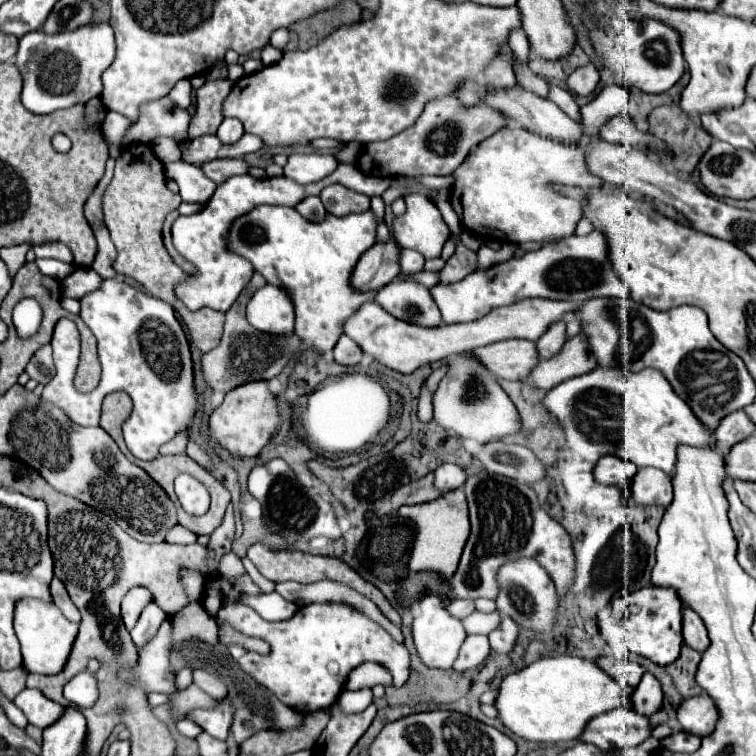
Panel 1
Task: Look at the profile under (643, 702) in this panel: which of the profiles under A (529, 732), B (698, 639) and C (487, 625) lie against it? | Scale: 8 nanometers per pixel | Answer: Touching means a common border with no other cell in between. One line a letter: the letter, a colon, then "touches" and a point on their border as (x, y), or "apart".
A: touches (631, 698)
B: apart
C: apart

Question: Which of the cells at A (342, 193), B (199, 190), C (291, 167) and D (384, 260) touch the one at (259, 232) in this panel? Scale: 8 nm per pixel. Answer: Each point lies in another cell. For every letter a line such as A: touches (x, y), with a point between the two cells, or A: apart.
A: touches (348, 213)
B: apart
C: apart
D: touches (354, 269)

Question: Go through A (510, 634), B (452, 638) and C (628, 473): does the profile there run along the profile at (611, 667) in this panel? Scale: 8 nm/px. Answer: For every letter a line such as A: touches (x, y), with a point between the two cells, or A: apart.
A: apart
B: apart
C: apart

